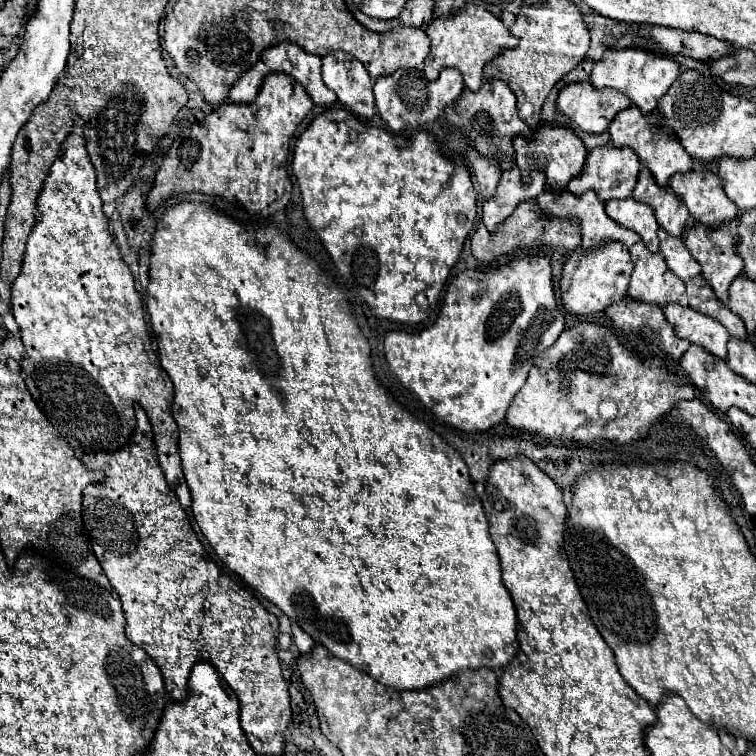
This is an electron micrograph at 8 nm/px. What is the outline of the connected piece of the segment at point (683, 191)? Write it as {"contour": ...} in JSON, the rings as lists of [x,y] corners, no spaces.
{"contour":[[[713,172],[675,174],[669,188],[683,200],[695,222],[703,226],[721,226],[739,216],[739,208],[725,196],[721,178]]]}

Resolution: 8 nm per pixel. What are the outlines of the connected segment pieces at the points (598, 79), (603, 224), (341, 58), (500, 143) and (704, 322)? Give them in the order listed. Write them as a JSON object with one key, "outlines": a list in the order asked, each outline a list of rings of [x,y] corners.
{"outlines":[[[[625,48],[625,50],[605,50],[603,58],[593,66],[591,84],[595,88],[617,88],[631,98],[631,102],[643,112],[651,114],[659,102],[659,98],[671,88],[671,84],[679,76],[679,66],[671,58],[655,58],[651,52]]],[[[567,190],[565,192],[543,192],[539,198],[537,198],[537,206],[541,208],[541,212],[545,216],[551,216],[551,218],[563,218],[563,220],[577,220],[579,222],[579,228],[581,228],[581,246],[585,252],[591,252],[607,242],[621,242],[625,248],[631,248],[635,242],[639,242],[639,234],[619,226],[617,222],[613,222],[607,214],[605,214],[605,204],[599,202],[597,194],[587,190],[585,194],[581,196],[573,196],[569,194]]],[[[331,52],[323,56],[323,82],[351,112],[365,120],[373,118],[373,84],[357,58],[345,52]]],[[[501,80],[483,82],[479,92],[469,92],[467,88],[457,100],[457,114],[459,114],[459,134],[467,136],[473,142],[473,148],[481,156],[501,156],[499,168],[511,170],[513,164],[513,138],[523,136],[527,140],[533,138],[533,130],[517,114],[517,100],[511,88]]],[[[671,304],[663,308],[667,322],[673,326],[675,336],[689,340],[691,344],[703,346],[711,354],[721,360],[727,360],[727,340],[729,334],[717,320],[695,312],[691,308],[683,308],[679,304]]]]}

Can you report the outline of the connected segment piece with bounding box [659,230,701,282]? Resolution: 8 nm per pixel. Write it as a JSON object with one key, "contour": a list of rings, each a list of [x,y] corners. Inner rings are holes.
{"contour":[[[659,230],[659,242],[661,242],[661,254],[665,256],[667,268],[679,276],[683,282],[689,282],[691,278],[701,274],[701,266],[691,258],[681,238],[667,234],[665,230]]]}

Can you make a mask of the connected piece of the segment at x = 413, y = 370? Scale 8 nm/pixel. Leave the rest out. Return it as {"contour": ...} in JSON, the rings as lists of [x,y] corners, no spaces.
{"contour":[[[547,256],[515,260],[509,266],[491,270],[465,270],[457,274],[445,292],[437,320],[423,330],[393,330],[385,336],[385,360],[397,380],[411,392],[419,394],[421,404],[445,424],[465,432],[485,432],[505,418],[515,394],[527,380],[535,358],[563,332],[563,310],[555,302],[551,264]]]}

